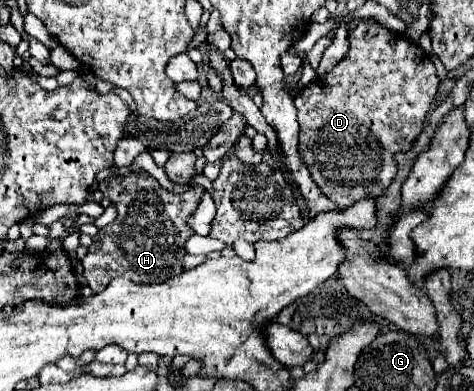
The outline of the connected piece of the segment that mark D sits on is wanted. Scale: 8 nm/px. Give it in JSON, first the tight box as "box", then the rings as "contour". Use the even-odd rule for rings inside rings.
{"box":[295,19,439,207],"contour":[[[367,19],[367,21],[361,21],[355,29],[351,29],[349,33],[349,53],[345,59],[341,59],[331,73],[327,73],[325,77],[317,77],[311,85],[307,85],[297,97],[295,97],[295,107],[297,107],[297,119],[299,119],[299,155],[303,159],[303,163],[307,165],[307,169],[311,171],[311,177],[313,181],[319,185],[319,189],[323,191],[323,195],[327,199],[331,199],[337,207],[347,207],[351,205],[353,201],[359,201],[359,199],[365,199],[365,197],[379,197],[385,193],[385,189],[391,185],[393,177],[397,175],[397,159],[395,155],[397,153],[407,153],[411,151],[413,147],[413,141],[417,139],[417,135],[423,131],[423,125],[425,125],[425,117],[427,117],[427,111],[431,107],[431,103],[435,101],[435,95],[437,95],[437,89],[439,89],[439,79],[435,75],[435,67],[433,67],[433,61],[431,57],[415,43],[411,43],[405,35],[401,33],[395,33],[395,31],[389,31],[385,29],[383,25],[379,25],[375,19]]]}

